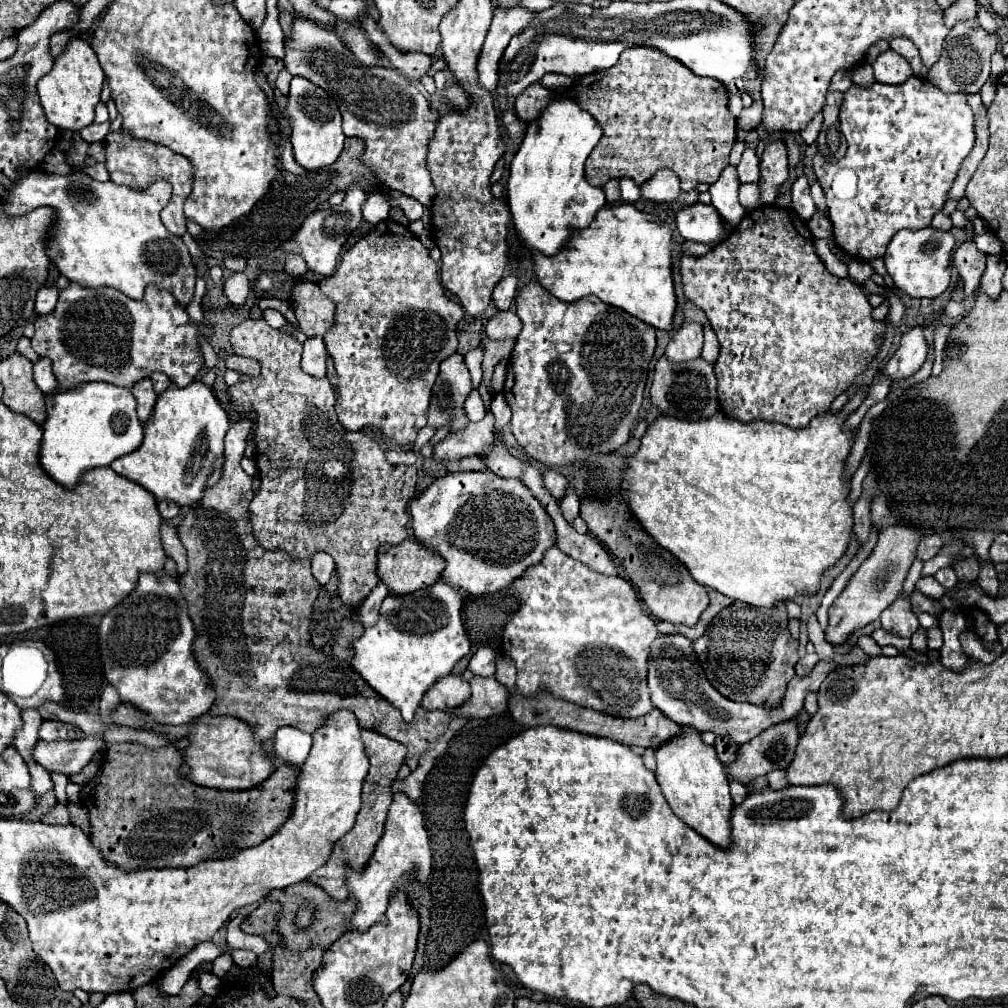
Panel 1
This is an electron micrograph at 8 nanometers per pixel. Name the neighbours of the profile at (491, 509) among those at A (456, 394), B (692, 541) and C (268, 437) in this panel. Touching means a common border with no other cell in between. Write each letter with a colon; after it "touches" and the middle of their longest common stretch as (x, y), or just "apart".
A: apart
B: apart
C: touches (408, 509)

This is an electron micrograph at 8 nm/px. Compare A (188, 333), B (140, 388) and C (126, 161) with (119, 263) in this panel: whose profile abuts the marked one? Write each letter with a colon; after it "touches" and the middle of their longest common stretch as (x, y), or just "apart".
A: touches (129, 296)
B: apart
C: touches (142, 189)

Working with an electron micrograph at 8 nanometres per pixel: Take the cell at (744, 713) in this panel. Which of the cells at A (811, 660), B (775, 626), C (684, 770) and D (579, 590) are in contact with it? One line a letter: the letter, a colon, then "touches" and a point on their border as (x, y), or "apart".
A: touches (809, 672)
B: touches (729, 698)
C: touches (692, 726)
D: touches (647, 672)

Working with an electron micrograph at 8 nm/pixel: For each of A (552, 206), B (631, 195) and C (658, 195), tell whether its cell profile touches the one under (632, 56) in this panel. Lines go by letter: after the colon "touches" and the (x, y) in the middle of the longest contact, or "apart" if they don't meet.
A: touches (594, 145)
B: touches (630, 178)
C: touches (670, 170)

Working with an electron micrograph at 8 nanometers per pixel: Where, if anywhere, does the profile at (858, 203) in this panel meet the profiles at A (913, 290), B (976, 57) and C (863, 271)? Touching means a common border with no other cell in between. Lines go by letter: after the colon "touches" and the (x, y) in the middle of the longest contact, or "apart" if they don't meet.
A: touches (901, 230)
B: touches (942, 91)
C: touches (860, 257)

